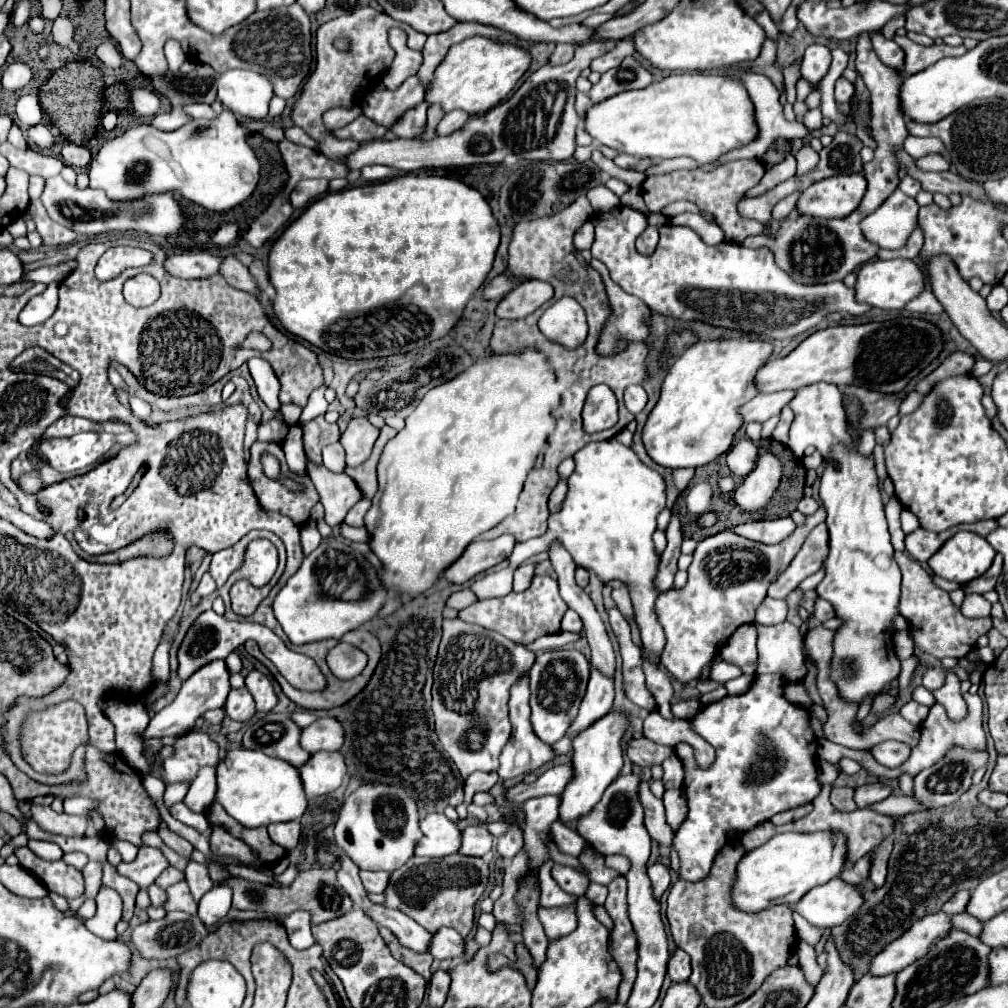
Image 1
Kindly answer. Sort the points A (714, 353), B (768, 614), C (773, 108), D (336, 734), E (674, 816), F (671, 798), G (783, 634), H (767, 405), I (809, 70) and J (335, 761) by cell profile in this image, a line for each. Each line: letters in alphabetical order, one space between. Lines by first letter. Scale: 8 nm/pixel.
A
B
C
D
E F
G
H
I
J

